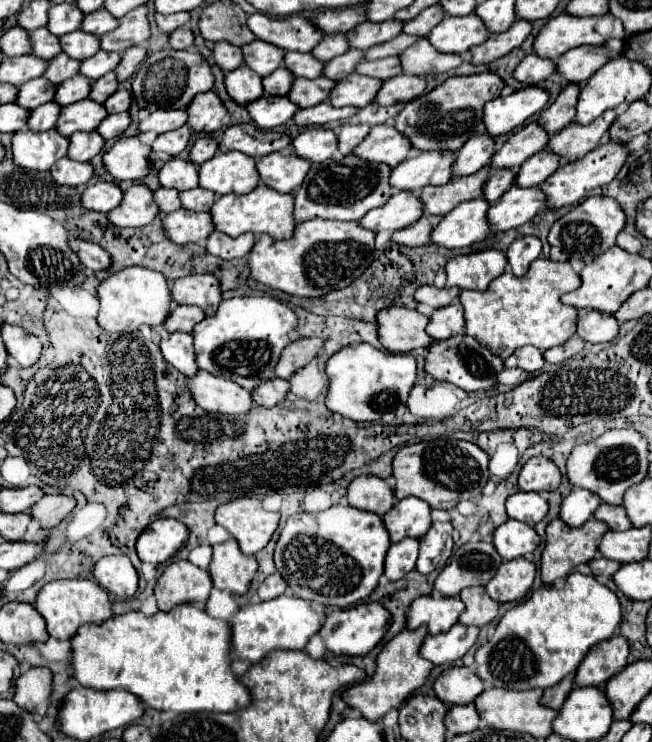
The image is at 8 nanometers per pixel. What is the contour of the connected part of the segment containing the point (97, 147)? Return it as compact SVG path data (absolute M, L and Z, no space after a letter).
M81 131L81 133L73 133L69 137L69 151L67 157L73 161L91 161L91 157L95 157L97 153L103 151L103 137L97 131Z

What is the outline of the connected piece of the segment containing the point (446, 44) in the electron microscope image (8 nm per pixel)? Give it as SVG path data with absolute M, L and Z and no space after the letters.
M445 17L431 33L429 41L439 53L455 53L461 55L469 51L473 45L481 45L487 39L489 31L485 29L479 17Z

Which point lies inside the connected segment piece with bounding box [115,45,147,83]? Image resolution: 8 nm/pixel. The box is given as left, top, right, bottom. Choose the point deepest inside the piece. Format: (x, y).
(133, 56)

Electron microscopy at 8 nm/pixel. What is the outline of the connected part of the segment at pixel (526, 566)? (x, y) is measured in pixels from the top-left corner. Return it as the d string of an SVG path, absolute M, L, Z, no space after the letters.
M525 557L503 561L501 567L497 569L497 575L493 577L493 581L489 581L485 589L499 603L521 601L531 589L535 573L537 573L535 563L531 563Z

